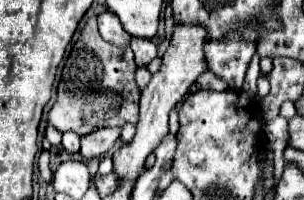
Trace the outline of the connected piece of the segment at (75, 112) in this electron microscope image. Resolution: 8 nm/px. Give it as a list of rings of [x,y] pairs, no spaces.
[[[88,18],[80,32],[80,38],[72,46],[70,56],[62,68],[62,80],[58,84],[58,98],[48,114],[48,122],[60,132],[76,132],[86,136],[98,128],[124,126],[126,122],[138,124],[138,98],[140,90],[134,82],[136,64],[130,46],[114,46],[102,40],[96,18]]]

